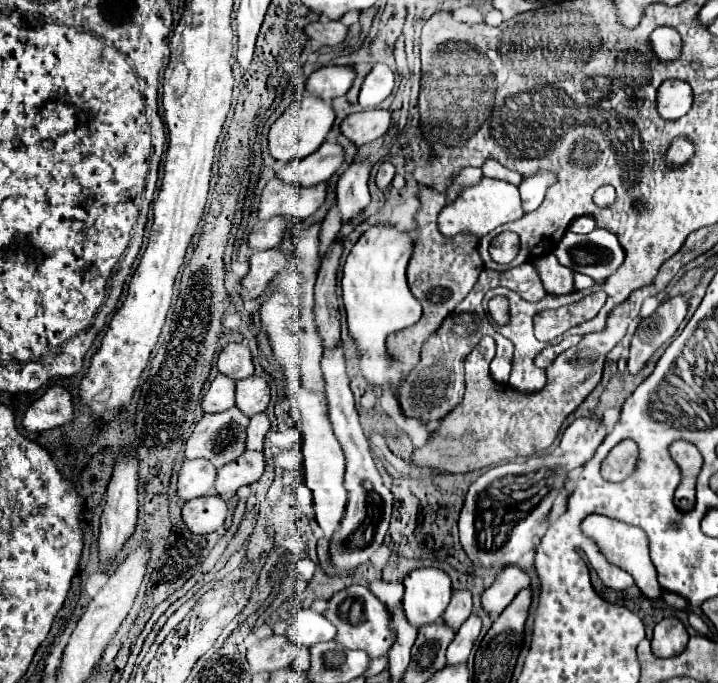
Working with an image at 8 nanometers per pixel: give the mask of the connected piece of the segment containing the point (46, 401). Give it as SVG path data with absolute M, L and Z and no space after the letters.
M52 386L28 406L22 418L22 426L30 434L44 432L70 422L72 416L74 416L72 396L68 394L68 390L60 386Z

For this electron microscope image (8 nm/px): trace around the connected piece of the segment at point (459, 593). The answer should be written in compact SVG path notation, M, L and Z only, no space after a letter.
M454 590L452 600L442 616L444 624L456 632L470 614L472 614L472 594L468 590Z

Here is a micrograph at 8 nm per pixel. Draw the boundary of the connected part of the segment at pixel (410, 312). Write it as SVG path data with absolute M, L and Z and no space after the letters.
M378 224L366 230L354 244L344 264L342 298L348 316L348 328L360 348L360 372L370 386L390 386L398 390L404 374L394 370L392 358L386 352L386 336L404 330L420 320L420 302L412 296L406 282L406 266L412 256L414 234L396 230L390 224Z

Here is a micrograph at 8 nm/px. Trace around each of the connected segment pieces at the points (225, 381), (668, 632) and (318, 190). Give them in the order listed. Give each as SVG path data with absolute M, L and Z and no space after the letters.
M218 374L202 398L202 404L200 404L202 412L216 414L216 412L224 412L224 410L232 408L234 390L236 390L236 382L230 382L230 378L226 378L224 374Z
M664 618L654 628L652 652L658 658L678 656L686 648L686 642L688 642L688 632L684 624L678 618Z
M272 178L260 196L258 204L258 220L268 220L274 216L286 216L286 218L308 218L314 214L326 196L326 184L310 186L310 188L298 188L298 186L286 186L284 182L278 182Z

